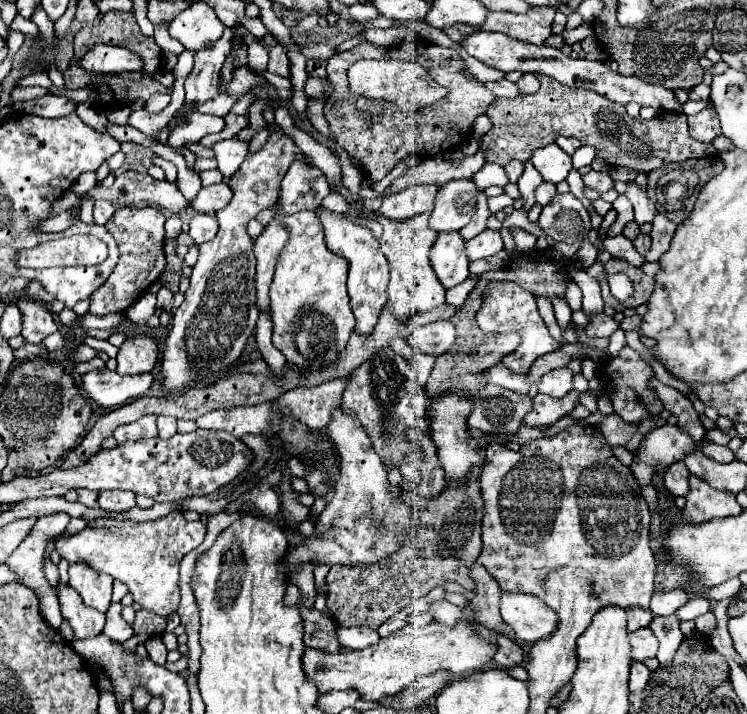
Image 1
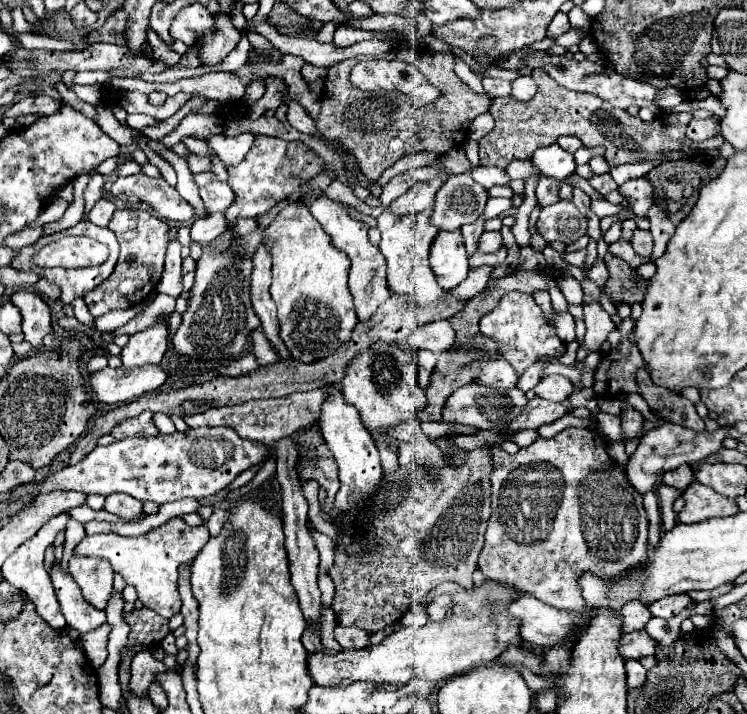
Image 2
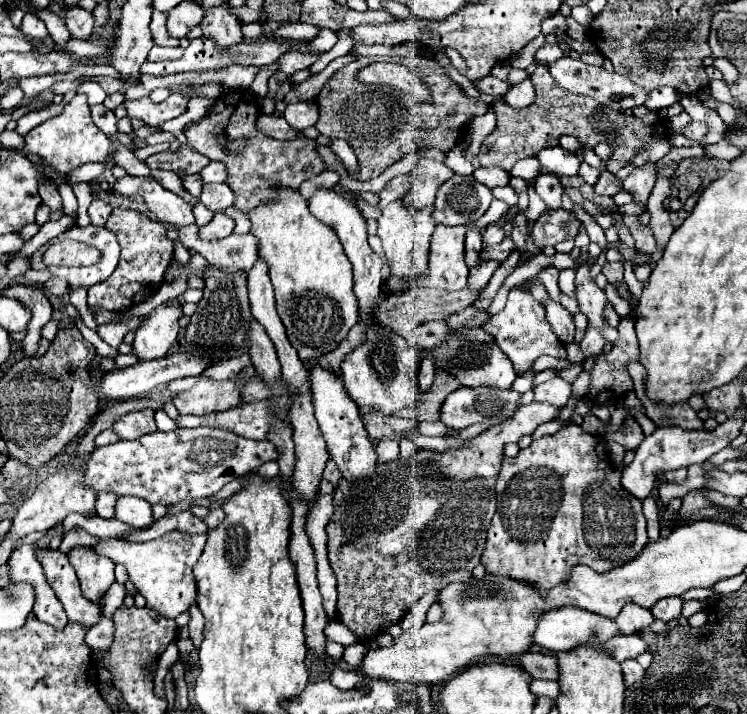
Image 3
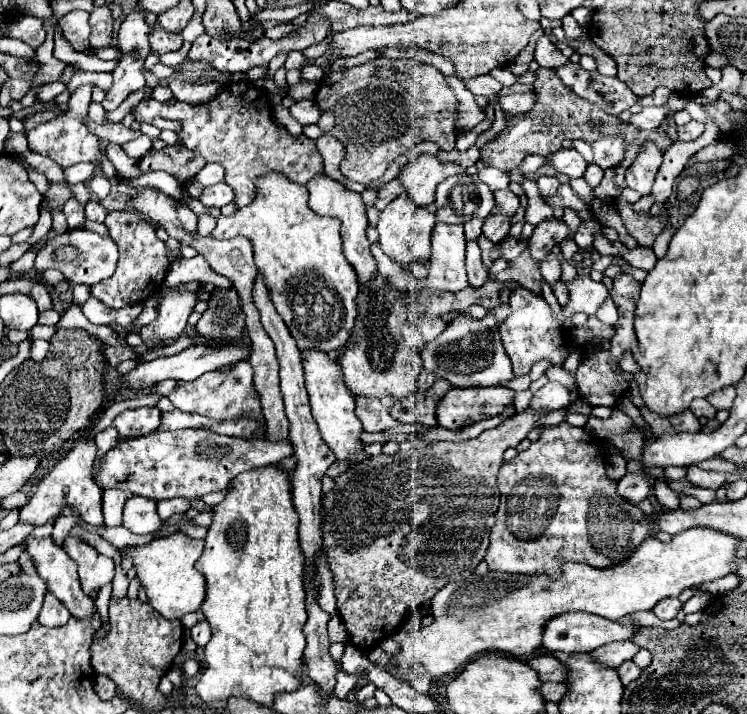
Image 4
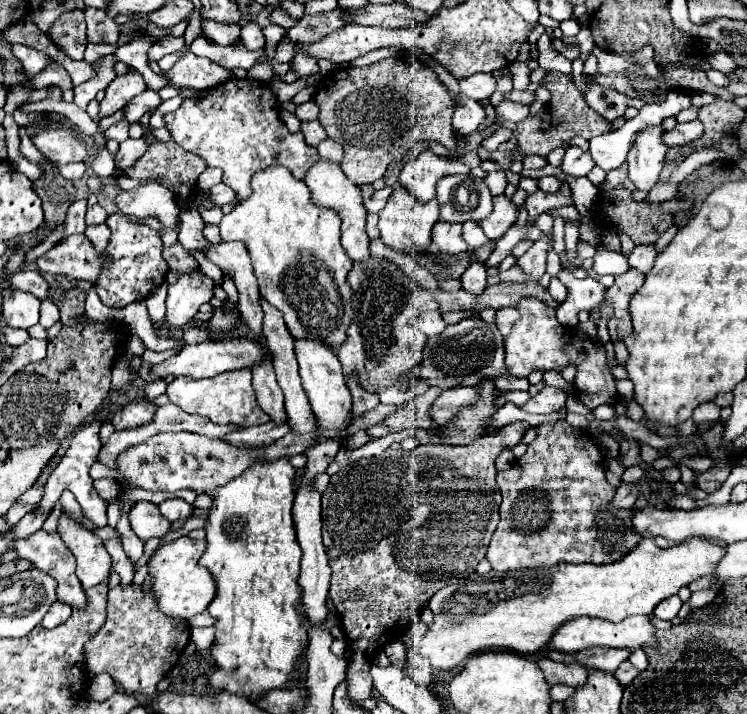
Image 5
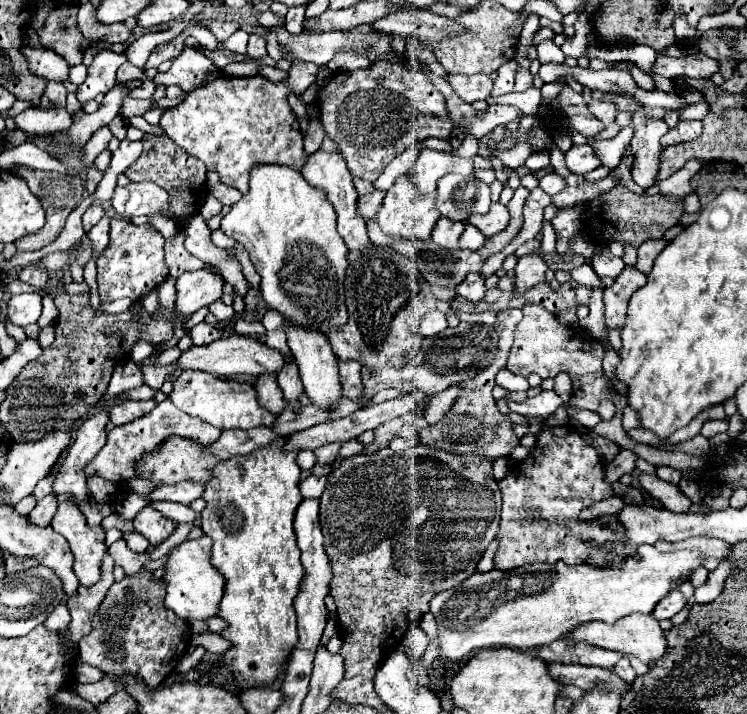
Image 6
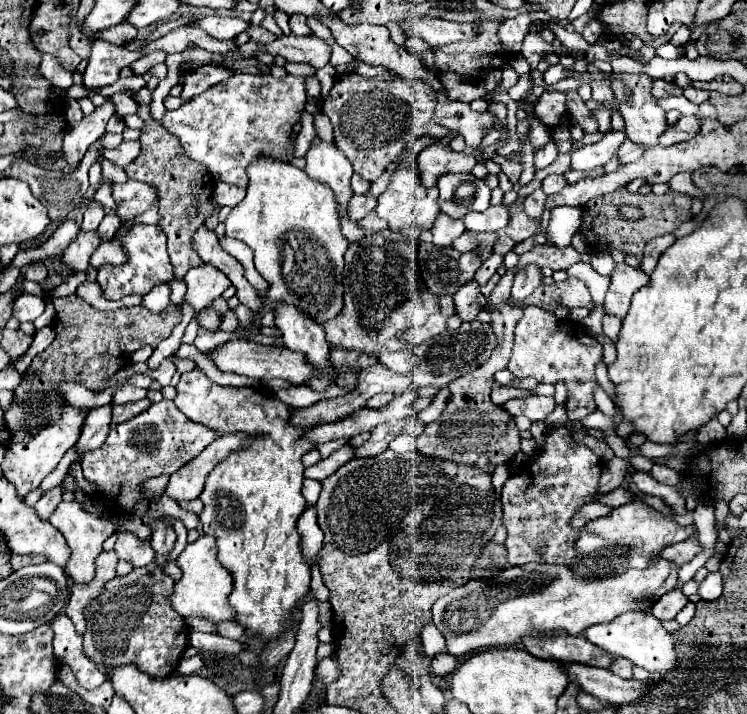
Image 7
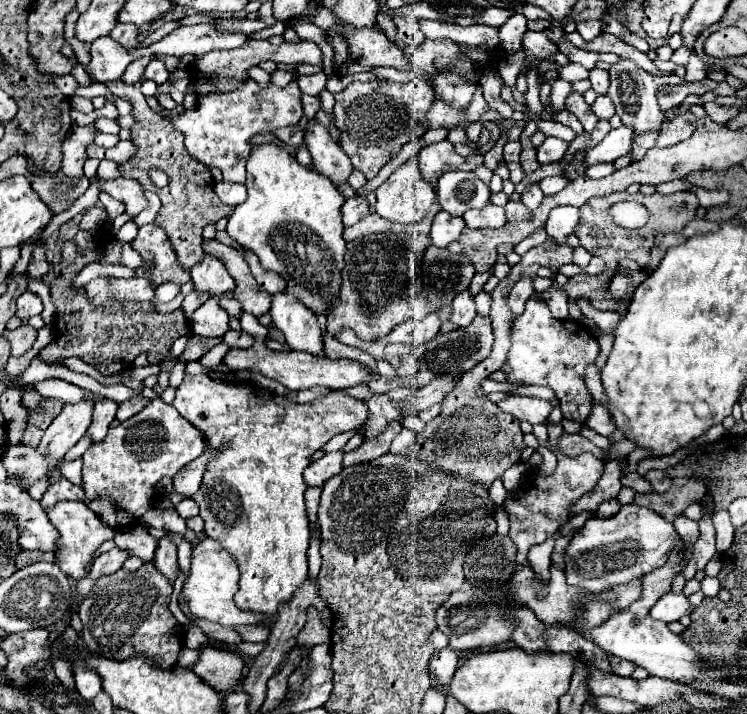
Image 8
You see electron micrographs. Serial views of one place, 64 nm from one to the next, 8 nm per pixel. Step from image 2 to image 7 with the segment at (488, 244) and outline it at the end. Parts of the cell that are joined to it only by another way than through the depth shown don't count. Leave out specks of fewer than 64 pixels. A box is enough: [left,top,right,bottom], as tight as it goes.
[464,206,508,232]

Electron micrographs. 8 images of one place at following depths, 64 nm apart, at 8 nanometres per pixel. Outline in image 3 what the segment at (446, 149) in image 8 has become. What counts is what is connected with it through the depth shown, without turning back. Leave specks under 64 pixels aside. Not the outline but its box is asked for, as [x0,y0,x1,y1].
[404,160,452,210]

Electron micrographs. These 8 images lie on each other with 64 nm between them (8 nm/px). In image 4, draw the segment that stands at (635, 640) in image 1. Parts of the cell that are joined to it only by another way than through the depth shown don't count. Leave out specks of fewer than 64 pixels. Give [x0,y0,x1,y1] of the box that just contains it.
[592,640,640,668]

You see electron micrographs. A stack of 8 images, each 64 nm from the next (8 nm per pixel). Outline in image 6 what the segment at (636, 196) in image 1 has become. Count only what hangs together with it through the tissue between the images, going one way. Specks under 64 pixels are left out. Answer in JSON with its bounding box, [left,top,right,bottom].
[632,106,668,188]

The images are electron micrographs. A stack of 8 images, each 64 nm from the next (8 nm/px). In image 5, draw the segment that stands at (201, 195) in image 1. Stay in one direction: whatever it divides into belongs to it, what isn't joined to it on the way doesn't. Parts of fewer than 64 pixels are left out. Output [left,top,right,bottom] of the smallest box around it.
[208,182,236,206]

